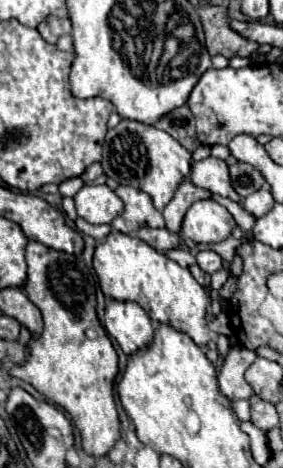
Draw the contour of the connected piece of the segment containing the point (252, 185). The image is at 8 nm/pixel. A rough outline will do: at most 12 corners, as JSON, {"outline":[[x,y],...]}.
{"outline":[[237,161],[229,167],[233,189],[241,197],[265,183],[255,167]]}

